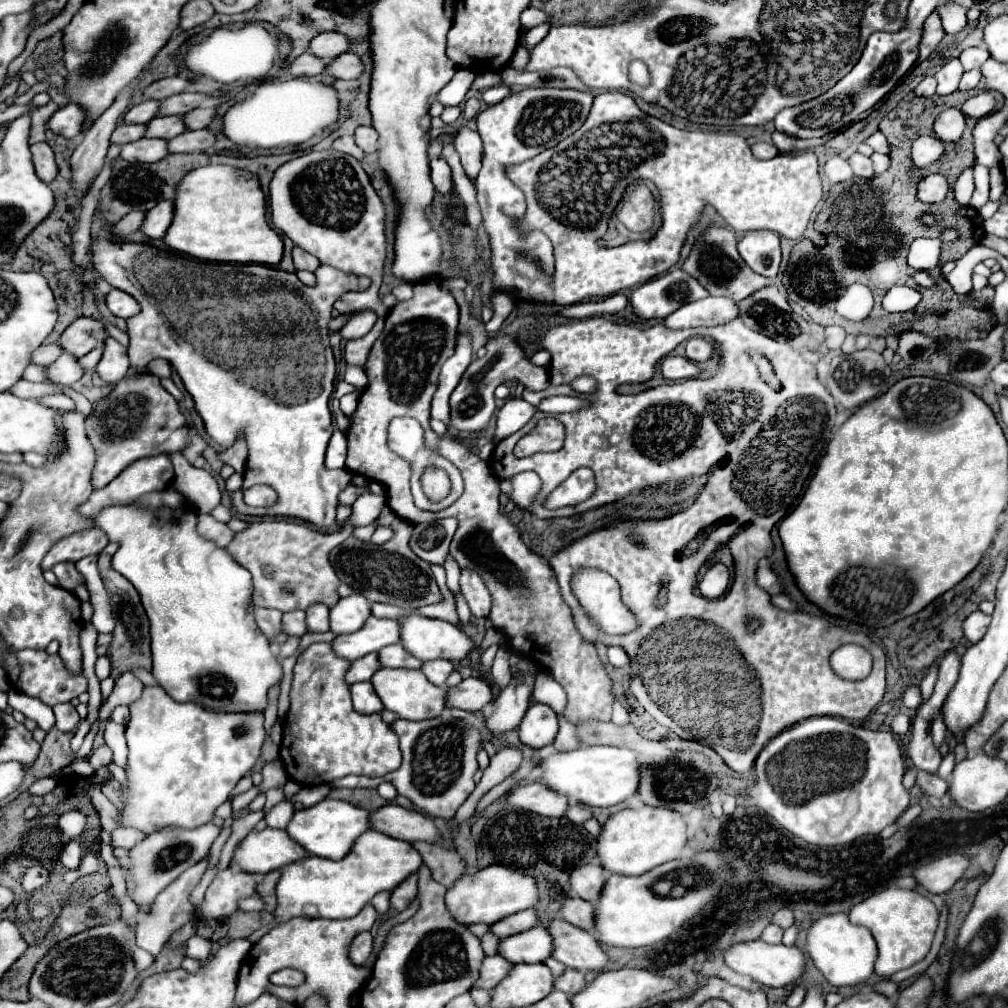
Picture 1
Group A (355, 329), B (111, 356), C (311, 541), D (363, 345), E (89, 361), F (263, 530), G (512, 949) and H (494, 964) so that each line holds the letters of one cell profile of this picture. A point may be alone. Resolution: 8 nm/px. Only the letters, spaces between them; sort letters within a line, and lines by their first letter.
A
B
C F
D
E
G
H

